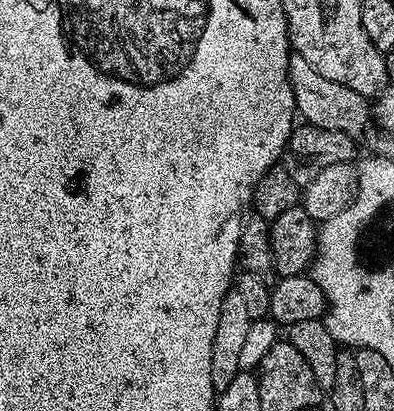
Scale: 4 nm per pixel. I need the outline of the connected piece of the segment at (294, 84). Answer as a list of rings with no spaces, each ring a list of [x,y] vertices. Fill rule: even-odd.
[[[293,52],[288,59],[288,78],[290,87],[294,91],[294,103],[297,114],[307,124],[314,127],[322,127],[326,131],[342,131],[353,139],[360,139],[360,136],[371,126],[374,121],[370,112],[369,102],[358,91],[350,91],[350,87],[342,87],[342,83],[334,83],[334,79],[326,79],[302,59],[302,55]]]

